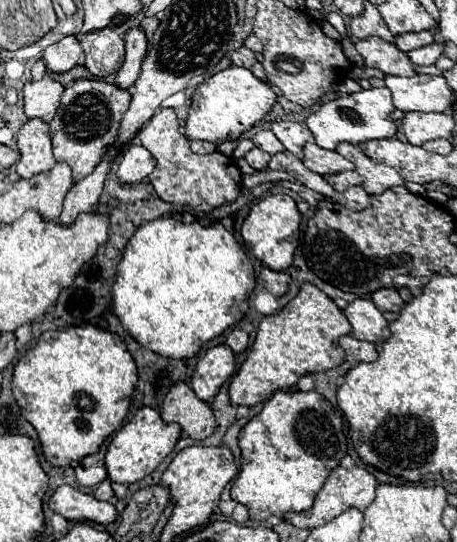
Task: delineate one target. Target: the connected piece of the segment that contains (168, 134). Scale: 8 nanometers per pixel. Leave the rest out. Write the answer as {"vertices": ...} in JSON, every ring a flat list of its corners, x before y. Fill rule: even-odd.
{"vertices":[[171,108,159,110,139,130,137,138,155,158,155,170,149,174,149,182,163,202,191,206,197,212,213,212,215,208,231,204,237,198,241,190,241,172,235,162,221,152,211,152,205,156,191,152,189,140,183,136,179,120]]}

